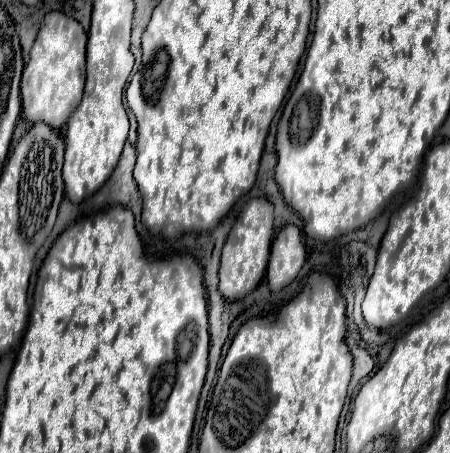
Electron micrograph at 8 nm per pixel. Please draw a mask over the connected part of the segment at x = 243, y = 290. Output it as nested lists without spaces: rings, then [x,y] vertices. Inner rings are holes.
[[[266,198],[250,200],[236,218],[226,238],[220,258],[220,292],[228,300],[244,298],[248,292],[252,292],[258,286],[258,282],[266,272],[270,242],[274,236],[274,206],[268,202],[268,216],[264,216],[264,212],[266,212]]]

